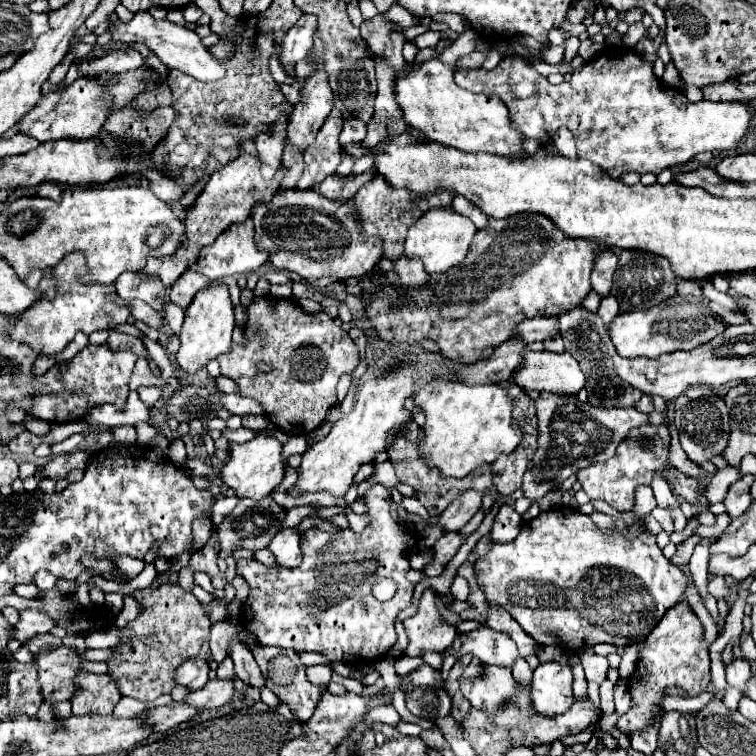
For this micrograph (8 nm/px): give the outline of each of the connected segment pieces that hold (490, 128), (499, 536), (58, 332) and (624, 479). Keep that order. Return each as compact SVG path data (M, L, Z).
M465 30L449 48L441 52L441 56L427 60L419 66L419 70L411 74L399 74L397 78L397 102L403 110L405 122L419 130L427 140L439 142L443 146L453 146L463 152L489 152L507 158L525 158L527 152L523 148L525 136L513 126L509 110L497 96L473 94L455 84L455 62L475 50L475 32Z
M503 504L499 508L499 514L495 516L493 528L489 532L493 542L511 542L517 538L519 530L521 530L521 514L511 506L511 504Z
M71 252L67 254L55 268L53 274L59 282L57 296L53 302L39 300L35 306L25 310L23 320L19 320L11 328L11 338L17 338L21 342L27 342L35 352L43 354L59 354L77 332L91 334L95 330L113 328L119 324L125 324L125 320L131 316L131 306L119 306L115 300L119 298L115 284L101 284L101 282L83 282L83 274L87 274L87 260L85 254Z
M653 424L641 426L629 438L625 438L619 444L617 454L613 458L609 458L603 464L595 464L595 466L589 466L585 470L579 470L577 480L581 482L583 490L587 492L587 496L591 500L601 498L609 506L613 506L615 510L625 512L625 510L633 510L635 488L641 486L641 484L649 486L651 480L653 480L653 474L659 474L661 478L665 478L675 488L675 492L685 502L689 502L693 508L699 510L695 514L695 520L699 520L699 524L713 526L715 524L715 514L711 514L709 508L703 504L703 494L699 492L699 482L695 478L685 476L683 472L679 472L675 466L669 464L669 460L667 460L669 458L669 442L671 442L671 436L669 436L669 428L665 424L661 424L661 426L653 426Z

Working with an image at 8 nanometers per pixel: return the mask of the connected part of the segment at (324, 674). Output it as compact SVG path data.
M307 666L307 678L317 684L317 686L325 686L331 680L331 668L329 666Z

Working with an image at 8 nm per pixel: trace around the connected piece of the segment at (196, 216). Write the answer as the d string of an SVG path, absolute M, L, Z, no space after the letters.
M247 152L243 154L243 160L235 158L235 162L229 162L227 166L223 166L221 170L211 174L203 192L197 196L195 204L189 208L189 212L183 220L185 222L183 246L171 256L149 258L143 272L157 274L165 286L173 286L175 280L185 272L185 268L197 260L203 246L213 244L217 240L217 236L221 232L225 232L231 224L245 222L255 202L269 202L271 200L271 196L279 190L279 182L283 178L283 174L285 174L285 166L281 164L277 174L271 180L265 180L261 176L261 158L257 154L247 154Z

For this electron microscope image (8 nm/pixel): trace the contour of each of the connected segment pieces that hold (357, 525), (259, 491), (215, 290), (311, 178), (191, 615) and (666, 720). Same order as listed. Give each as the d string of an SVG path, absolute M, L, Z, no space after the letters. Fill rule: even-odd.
M343 506L343 508L347 508L347 512L343 512L343 514L347 516L349 526L351 526L355 532L361 532L361 530L365 528L365 524L367 524L367 518L363 518L363 514L355 514L355 512L351 510L351 506Z
M255 436L247 444L229 444L229 460L221 468L223 482L235 490L237 496L247 496L253 500L261 500L275 486L279 486L285 478L287 460L283 458L283 444L273 436Z
M213 282L207 288L199 290L199 294L195 294L191 306L185 310L185 322L179 332L181 348L177 352L177 364L185 372L193 374L199 368L203 368L209 360L217 358L219 354L229 352L233 346L233 338L231 338L233 328L235 328L235 318L233 318L229 286L221 284L221 282Z
M337 108L331 110L325 124L321 126L315 142L305 150L305 170L297 182L297 188L313 188L323 182L327 176L335 174L335 168L341 160L341 146L339 146L339 132L341 132L341 112Z
M167 582L157 592L137 590L133 596L145 606L145 612L123 628L123 638L119 642L123 646L123 652L117 654L107 664L109 664L109 674L117 682L123 696L131 696L131 698L141 700L141 702L153 702L157 696L169 694L175 688L177 666L181 666L189 658L201 658L201 660L209 658L209 628L211 628L211 622L205 616L201 602L191 592L185 592L177 584Z
M671 710L671 712L665 712L663 714L661 730L659 730L659 748L661 750L665 750L667 740L681 738L681 732L679 732L679 716L681 716L681 712L677 712L677 710Z

